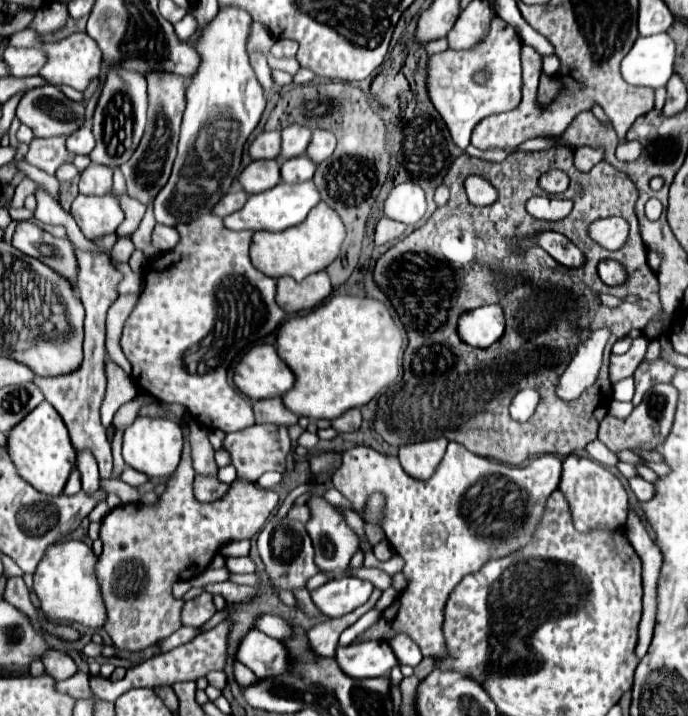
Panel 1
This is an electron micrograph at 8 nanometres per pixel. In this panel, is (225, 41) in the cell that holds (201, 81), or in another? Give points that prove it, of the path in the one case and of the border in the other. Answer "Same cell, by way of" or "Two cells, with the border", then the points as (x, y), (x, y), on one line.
Same cell, by way of (213, 61)

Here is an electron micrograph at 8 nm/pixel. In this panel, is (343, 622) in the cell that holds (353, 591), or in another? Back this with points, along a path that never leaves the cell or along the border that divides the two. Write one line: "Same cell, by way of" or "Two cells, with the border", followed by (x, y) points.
Two cells, with the border (330, 618), (339, 618), (347, 613), (352, 613), (357, 607), (360, 607), (369, 600), (374, 588)

